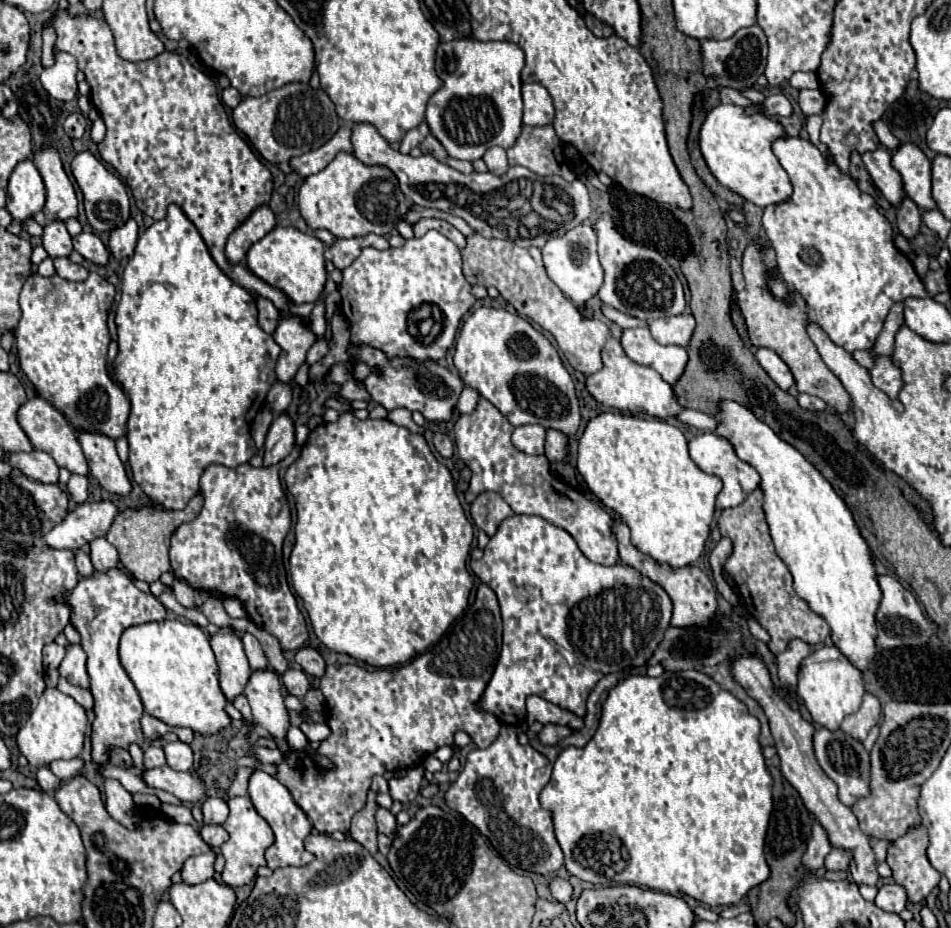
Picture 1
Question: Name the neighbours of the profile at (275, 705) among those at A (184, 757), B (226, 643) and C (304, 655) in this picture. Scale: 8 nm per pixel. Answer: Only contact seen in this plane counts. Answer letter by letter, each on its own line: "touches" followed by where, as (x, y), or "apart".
A: apart
B: touches (247, 681)
C: apart

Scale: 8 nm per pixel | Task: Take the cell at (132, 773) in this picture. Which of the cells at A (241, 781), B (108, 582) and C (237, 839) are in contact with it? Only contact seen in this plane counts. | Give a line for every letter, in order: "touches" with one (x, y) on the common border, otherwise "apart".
A: apart
B: touches (133, 743)
C: apart

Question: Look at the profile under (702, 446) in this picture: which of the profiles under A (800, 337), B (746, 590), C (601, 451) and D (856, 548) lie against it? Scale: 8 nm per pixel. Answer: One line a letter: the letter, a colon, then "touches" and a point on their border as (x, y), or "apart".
A: apart
B: touches (740, 503)
C: touches (705, 473)
D: touches (739, 457)

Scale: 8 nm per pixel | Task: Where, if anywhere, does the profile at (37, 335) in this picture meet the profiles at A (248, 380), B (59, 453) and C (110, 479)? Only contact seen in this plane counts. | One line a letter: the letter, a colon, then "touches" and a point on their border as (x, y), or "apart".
A: touches (129, 409)
B: touches (58, 410)
C: touches (97, 433)

